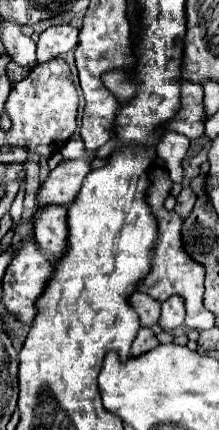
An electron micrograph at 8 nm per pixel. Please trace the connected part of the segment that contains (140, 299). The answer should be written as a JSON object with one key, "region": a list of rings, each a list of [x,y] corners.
{"region":[[[135,292],[131,296],[131,306],[137,310],[143,326],[153,326],[161,318],[161,302],[143,292]]]}

